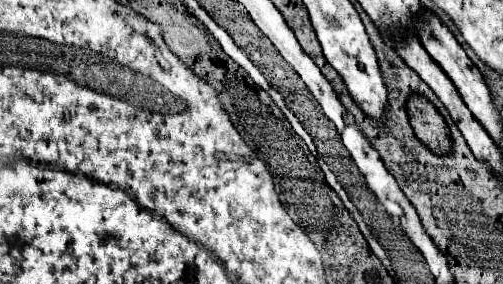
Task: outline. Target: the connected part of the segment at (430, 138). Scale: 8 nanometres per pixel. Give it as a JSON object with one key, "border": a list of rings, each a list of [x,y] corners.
{"border":[[[411,95],[407,101],[407,113],[411,127],[423,145],[427,145],[435,155],[451,153],[451,131],[439,111],[425,97]]]}

